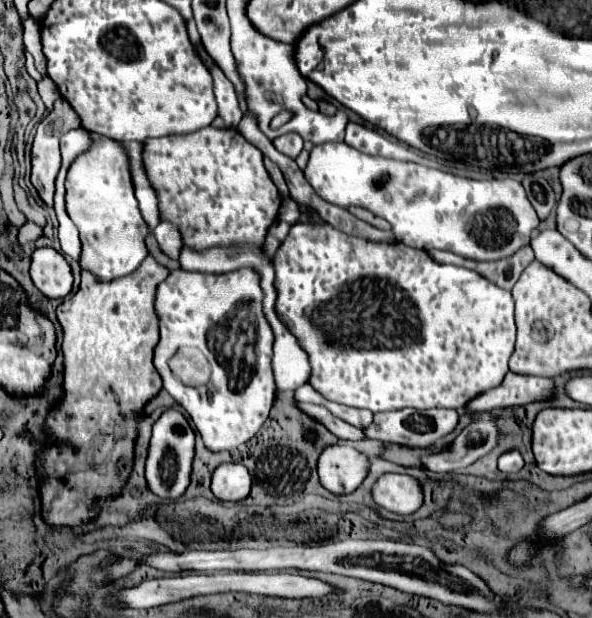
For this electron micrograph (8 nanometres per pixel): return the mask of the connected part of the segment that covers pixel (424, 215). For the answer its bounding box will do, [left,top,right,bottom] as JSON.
[304,143,540,261]

